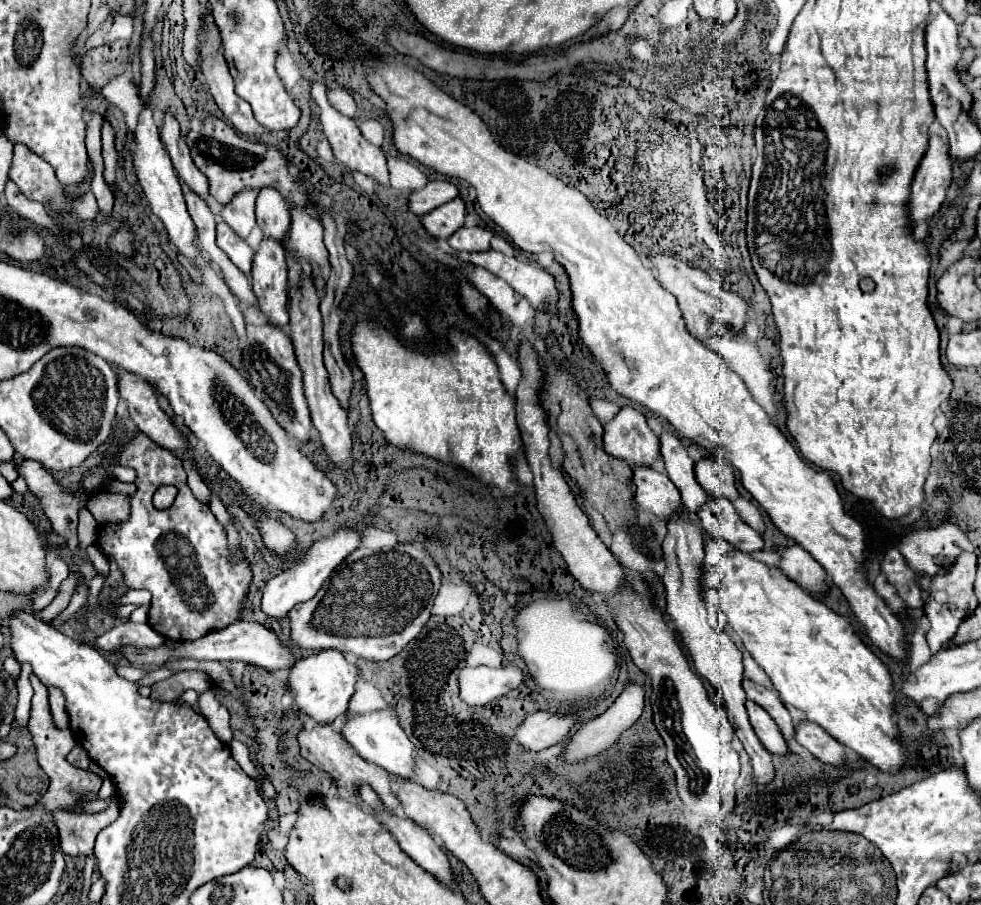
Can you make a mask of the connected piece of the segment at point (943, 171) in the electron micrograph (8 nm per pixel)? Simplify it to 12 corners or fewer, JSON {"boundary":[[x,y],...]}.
{"boundary":[[934,134],[912,182],[914,222],[942,206],[952,182],[950,148]]}

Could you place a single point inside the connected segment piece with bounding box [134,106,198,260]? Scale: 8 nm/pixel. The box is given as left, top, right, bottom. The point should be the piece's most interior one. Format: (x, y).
(155, 172)

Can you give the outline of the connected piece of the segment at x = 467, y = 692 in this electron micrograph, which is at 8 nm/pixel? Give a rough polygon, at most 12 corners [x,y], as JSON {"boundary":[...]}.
{"boundary":[[516,666],[462,668],[460,700],[484,706],[518,688]]}

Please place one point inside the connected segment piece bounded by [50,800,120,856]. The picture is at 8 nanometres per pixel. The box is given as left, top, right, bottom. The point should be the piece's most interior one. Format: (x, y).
(77, 832)

